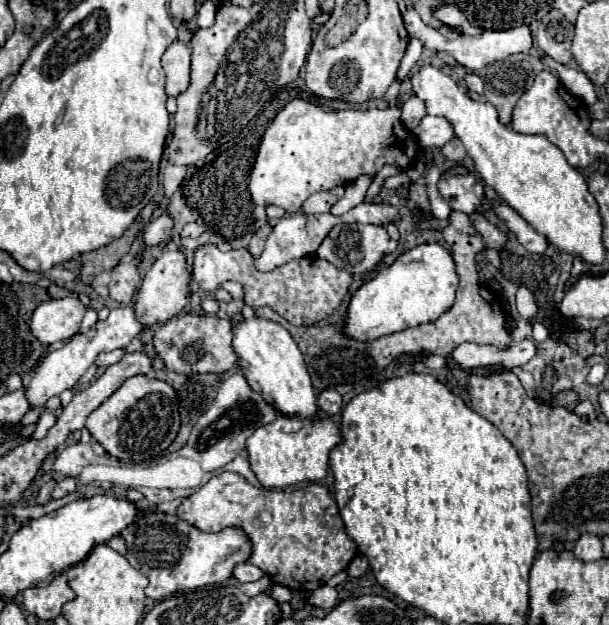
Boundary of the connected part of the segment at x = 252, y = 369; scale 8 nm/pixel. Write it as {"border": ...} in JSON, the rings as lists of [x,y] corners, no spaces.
{"border":[[[245,305],[242,309],[242,319],[234,325],[232,347],[234,347],[234,353],[238,355],[238,365],[244,373],[244,377],[248,379],[248,383],[252,385],[252,389],[256,393],[260,393],[270,405],[276,405],[276,409],[282,415],[296,415],[296,417],[316,415],[316,405],[314,405],[316,395],[314,395],[314,389],[312,389],[312,383],[310,383],[310,375],[308,375],[306,363],[304,363],[304,357],[302,357],[296,341],[292,339],[292,335],[280,323],[258,317],[252,307]]]}

